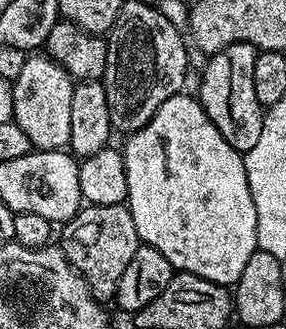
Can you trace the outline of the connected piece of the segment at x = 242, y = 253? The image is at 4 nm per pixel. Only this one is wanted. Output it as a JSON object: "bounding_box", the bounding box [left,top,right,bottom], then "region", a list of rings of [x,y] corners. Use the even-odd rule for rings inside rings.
{"bounding_box":[121,93,257,288],"region":[[[180,93],[165,100],[157,109],[157,113],[152,116],[150,122],[146,126],[138,128],[128,139],[131,140],[124,147],[121,147],[125,181],[127,182],[125,203],[131,208],[133,225],[137,229],[140,240],[146,246],[160,251],[176,272],[196,275],[210,283],[217,283],[221,287],[230,288],[239,280],[241,272],[245,269],[245,264],[249,262],[249,257],[253,257],[253,253],[257,249],[257,209],[253,205],[253,193],[249,193],[249,181],[245,173],[243,155],[235,151],[233,145],[229,145],[229,141],[225,141],[225,137],[221,137],[221,133],[217,133],[217,125],[213,125],[213,121],[209,121],[209,117],[198,98],[191,96],[190,99],[187,93]]]}

